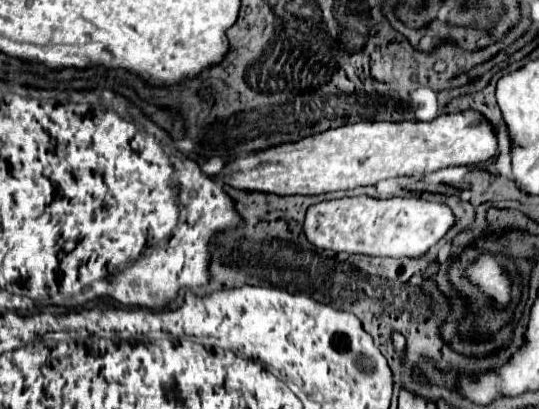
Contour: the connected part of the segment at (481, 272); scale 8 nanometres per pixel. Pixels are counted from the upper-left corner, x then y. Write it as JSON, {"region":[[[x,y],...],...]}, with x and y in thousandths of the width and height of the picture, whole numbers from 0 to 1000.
{"region":[[[909,626],[887,631],[868,655],[868,675],[879,694],[891,699],[894,714],[902,714],[920,738],[920,748],[939,748],[946,738],[942,675],[935,670],[931,650],[917,631],[909,631]]]}

